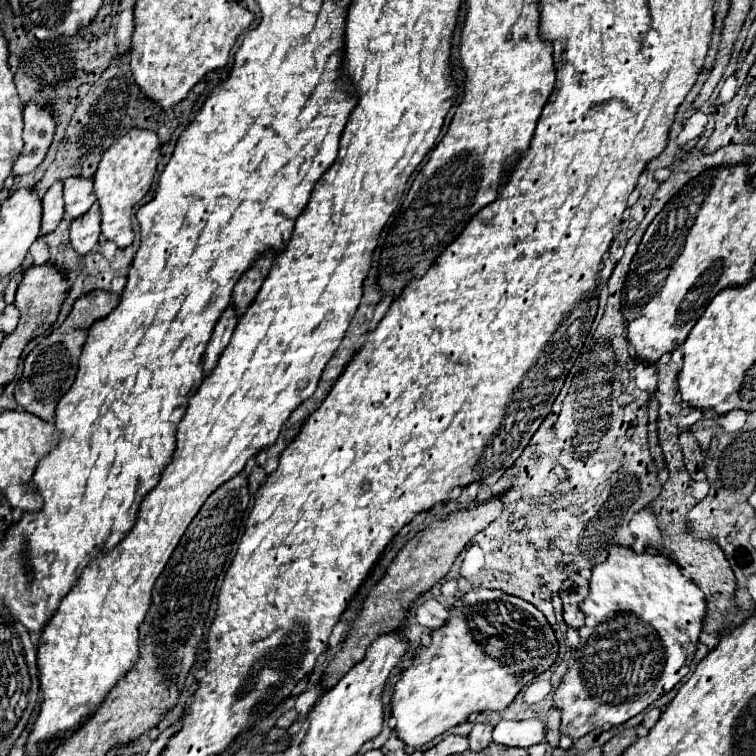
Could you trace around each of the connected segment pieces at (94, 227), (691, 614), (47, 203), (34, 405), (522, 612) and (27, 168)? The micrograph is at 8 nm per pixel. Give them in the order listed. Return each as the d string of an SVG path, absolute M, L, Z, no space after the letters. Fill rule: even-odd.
M94 204L82 218L72 220L70 240L78 254L88 254L100 240L100 214L98 204Z
M612 546L606 562L592 568L590 594L580 604L586 616L580 632L580 644L572 666L560 680L554 694L554 706L562 712L560 732L578 740L604 724L620 726L640 714L646 706L668 694L688 672L696 654L698 638L706 618L706 596L686 578L676 564L658 552L636 554L630 548Z
M54 182L52 188L42 198L42 208L44 208L44 212L42 212L42 234L52 232L64 216L62 186L64 186L64 182Z
M94 290L88 296L80 296L74 302L72 312L64 320L60 328L56 328L50 336L46 336L24 360L22 378L18 380L14 388L16 402L30 414L36 414L38 418L46 422L54 422L54 410L58 400L70 390L74 384L74 376L78 374L78 358L82 354L82 346L88 338L88 330L94 322L106 318L120 302L120 296L106 290Z
M474 588L464 594L464 602L452 608L450 618L444 626L434 630L432 642L414 656L412 666L408 666L394 686L392 694L392 716L396 718L396 734L406 746L424 746L438 738L442 732L466 722L472 714L484 710L504 710L516 694L534 680L534 676L544 674L558 656L558 640L550 628L544 614L522 598L504 594L500 590Z
M28 102L24 108L24 148L12 166L14 176L32 172L44 160L54 140L54 130L52 112L40 102Z

